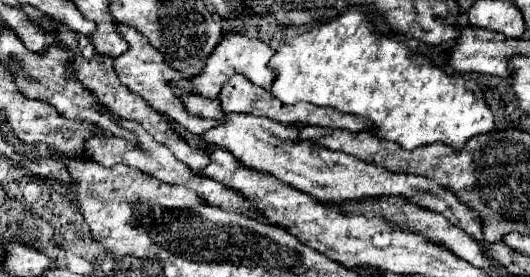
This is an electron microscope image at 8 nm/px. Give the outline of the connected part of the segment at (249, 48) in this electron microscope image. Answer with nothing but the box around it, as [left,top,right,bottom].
[189,34,275,98]

